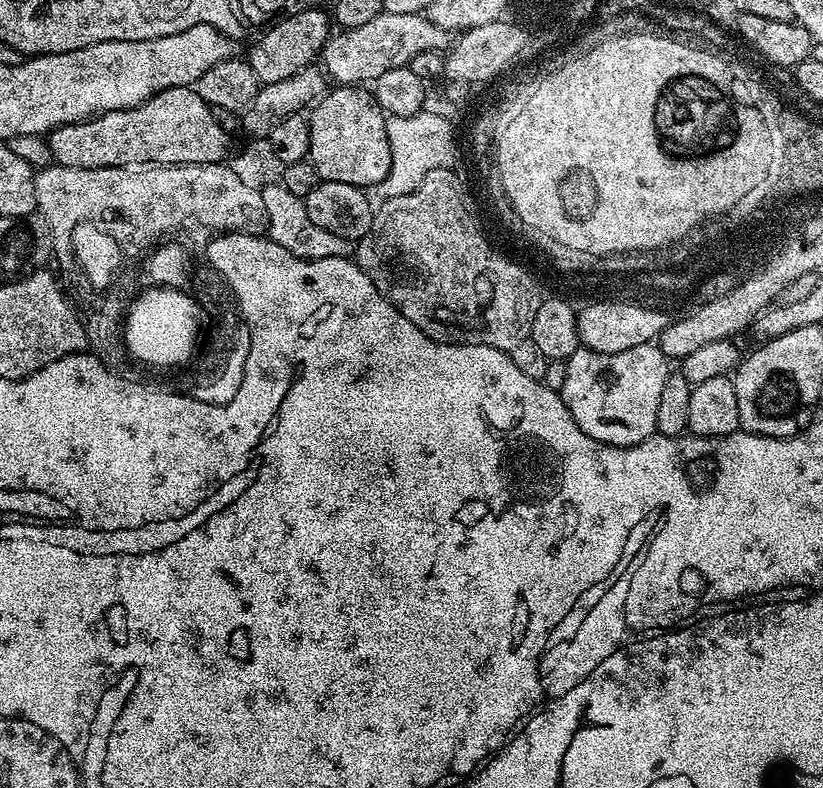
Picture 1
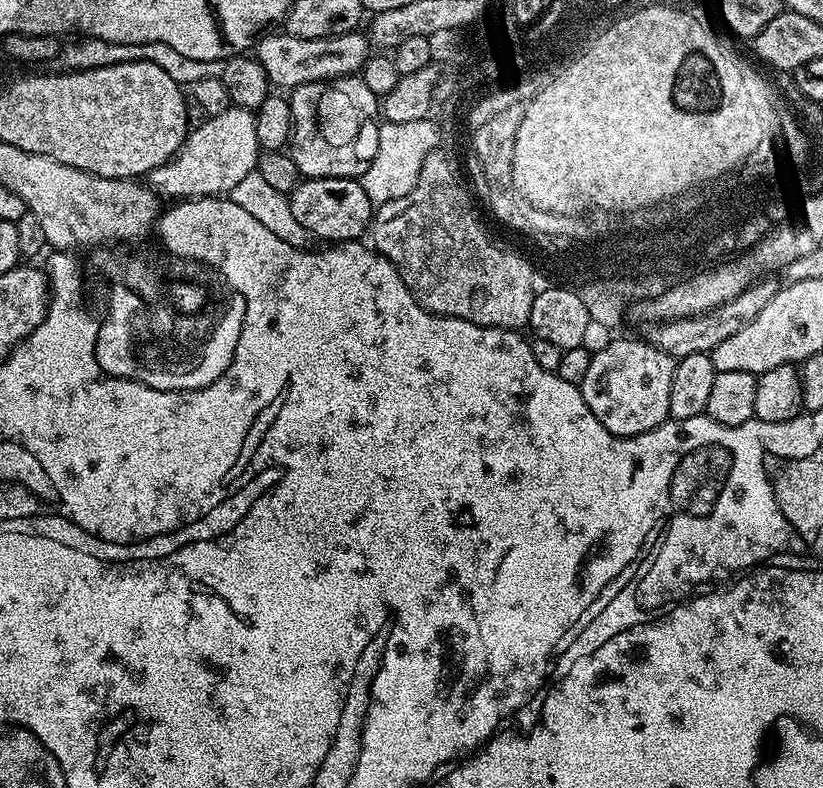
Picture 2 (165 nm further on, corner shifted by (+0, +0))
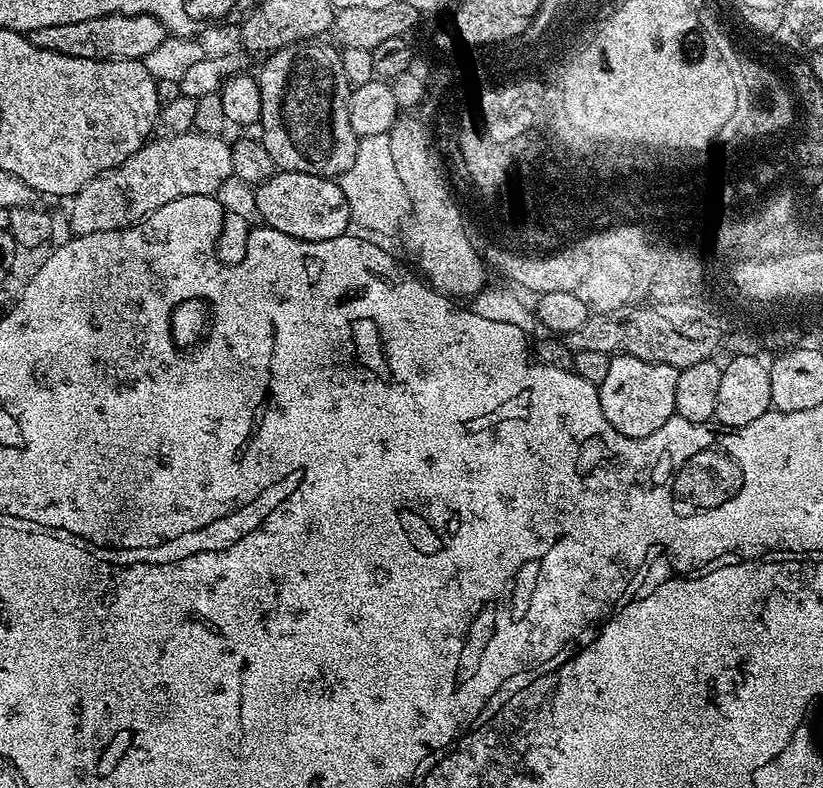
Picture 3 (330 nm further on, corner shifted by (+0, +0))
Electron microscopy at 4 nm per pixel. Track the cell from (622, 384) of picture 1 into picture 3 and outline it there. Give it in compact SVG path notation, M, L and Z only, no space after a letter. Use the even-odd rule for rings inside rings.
M613 355L606 378L598 385L606 422L610 422L618 434L626 434L630 438L646 438L646 434L654 434L658 426L666 426L670 417L677 415L675 390L680 371L674 366L643 361L630 355Z

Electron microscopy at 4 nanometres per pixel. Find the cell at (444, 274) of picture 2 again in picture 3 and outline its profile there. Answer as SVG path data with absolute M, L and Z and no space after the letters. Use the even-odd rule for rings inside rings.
M397 119L396 125L388 133L390 154L394 157L394 167L400 169L408 191L417 201L416 214L406 221L404 236L410 247L416 251L416 260L420 263L419 271L423 279L431 284L437 292L443 292L449 298L471 298L481 292L489 283L490 276L481 269L475 252L465 240L460 217L448 197L448 189L441 180L440 168L436 156L433 156L434 136L420 120Z

